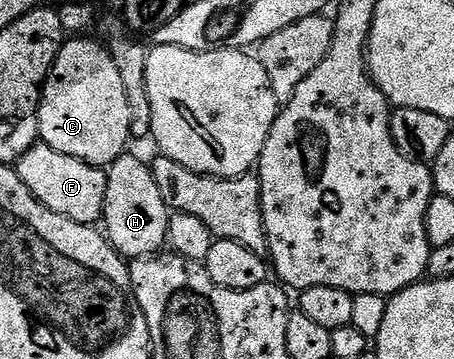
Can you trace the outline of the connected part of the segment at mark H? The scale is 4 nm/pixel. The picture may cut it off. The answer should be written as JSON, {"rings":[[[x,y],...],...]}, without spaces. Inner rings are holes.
{"rings":[[[126,152],[107,168],[107,196],[103,215],[107,241],[118,255],[128,260],[140,260],[156,255],[169,237],[171,206],[163,200],[159,184],[155,184],[150,163]],[[109,233],[109,234],[108,234]]]}

